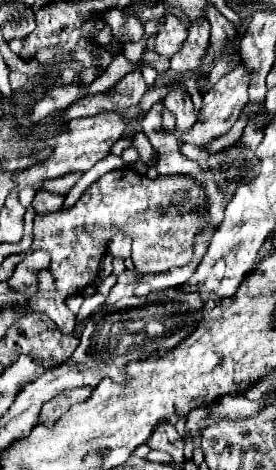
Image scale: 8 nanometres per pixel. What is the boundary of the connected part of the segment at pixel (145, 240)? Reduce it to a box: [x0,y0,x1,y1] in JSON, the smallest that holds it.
[30,168,206,296]

